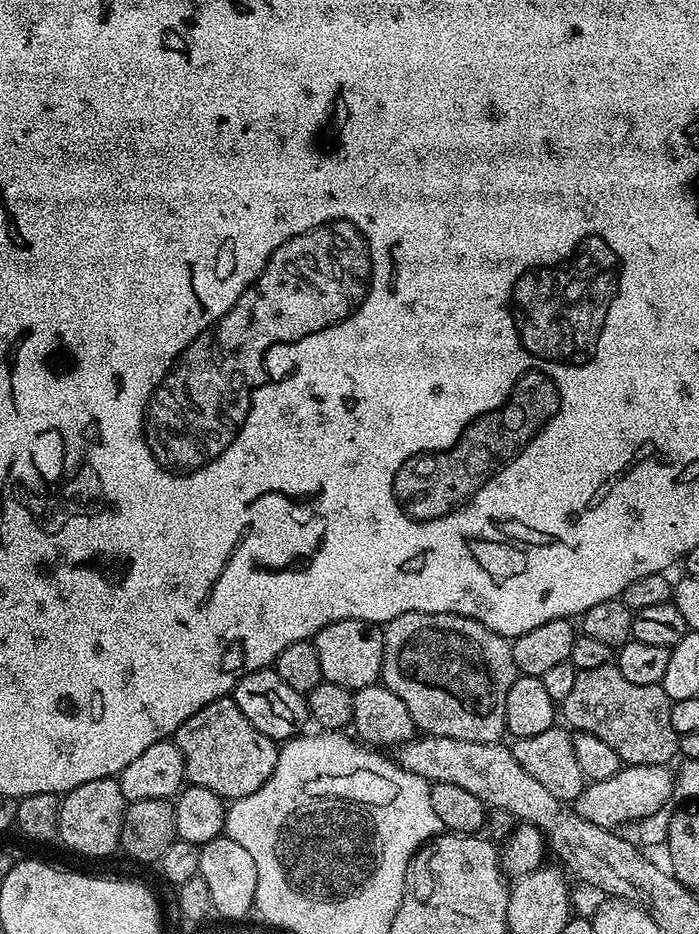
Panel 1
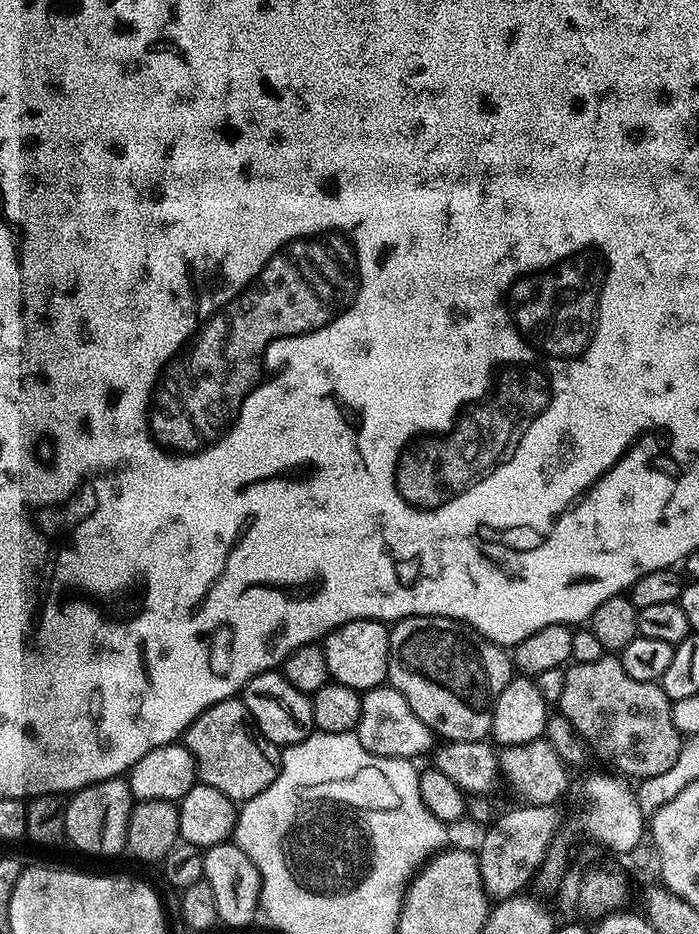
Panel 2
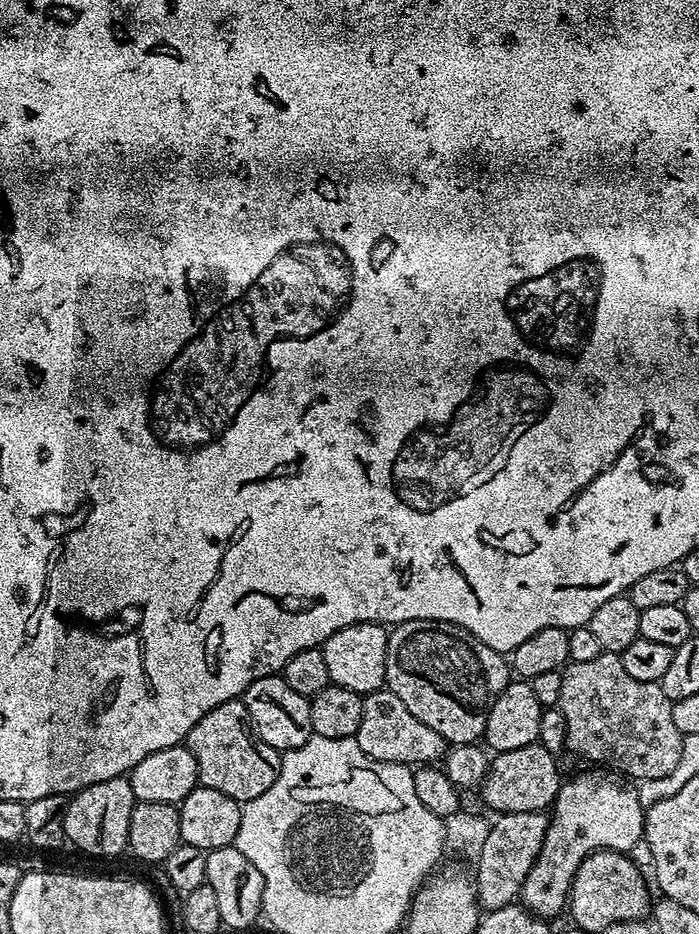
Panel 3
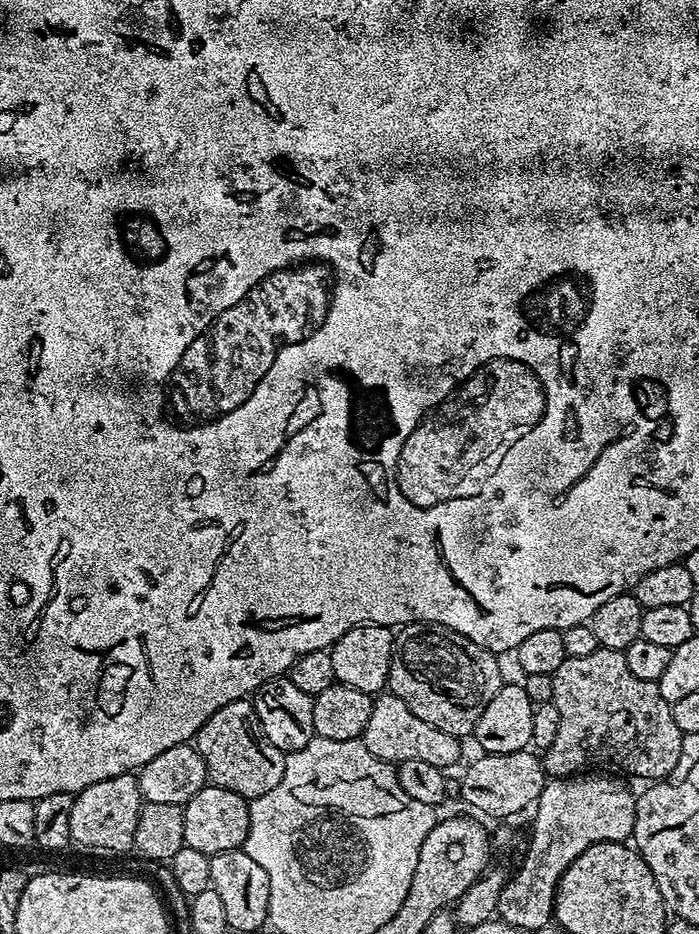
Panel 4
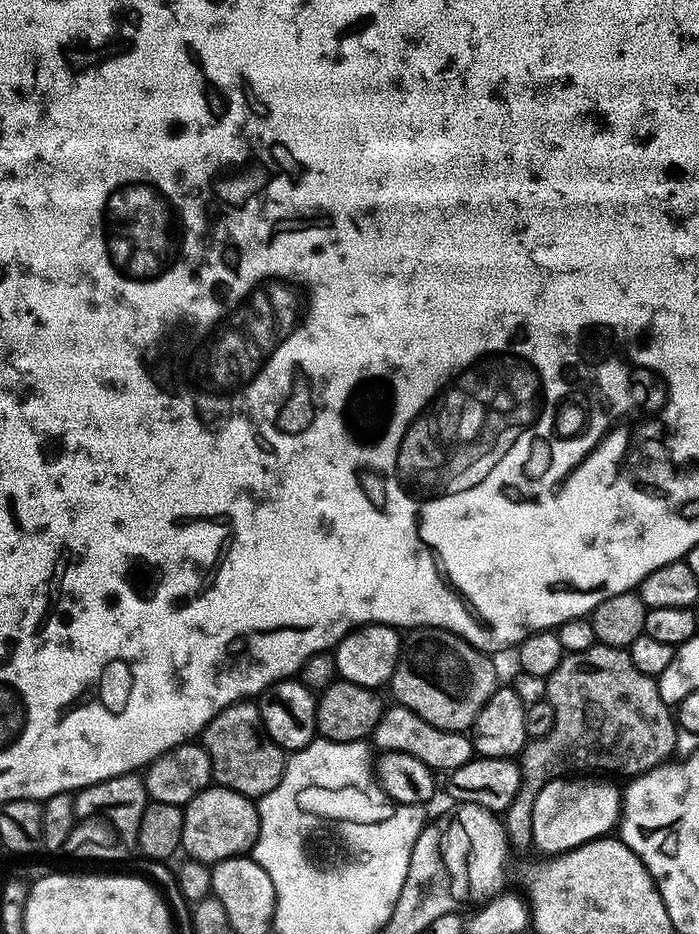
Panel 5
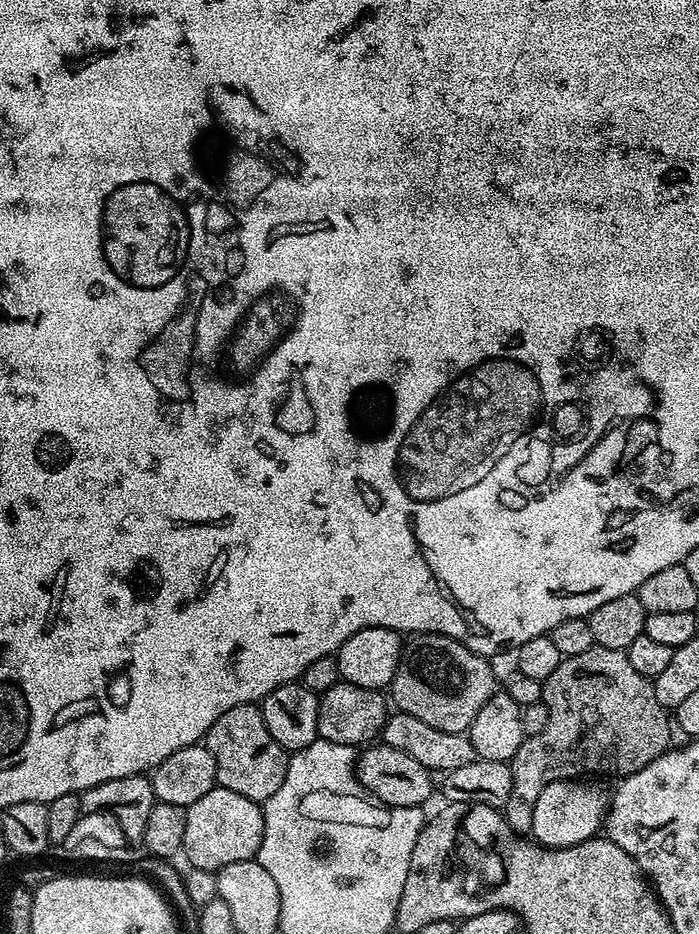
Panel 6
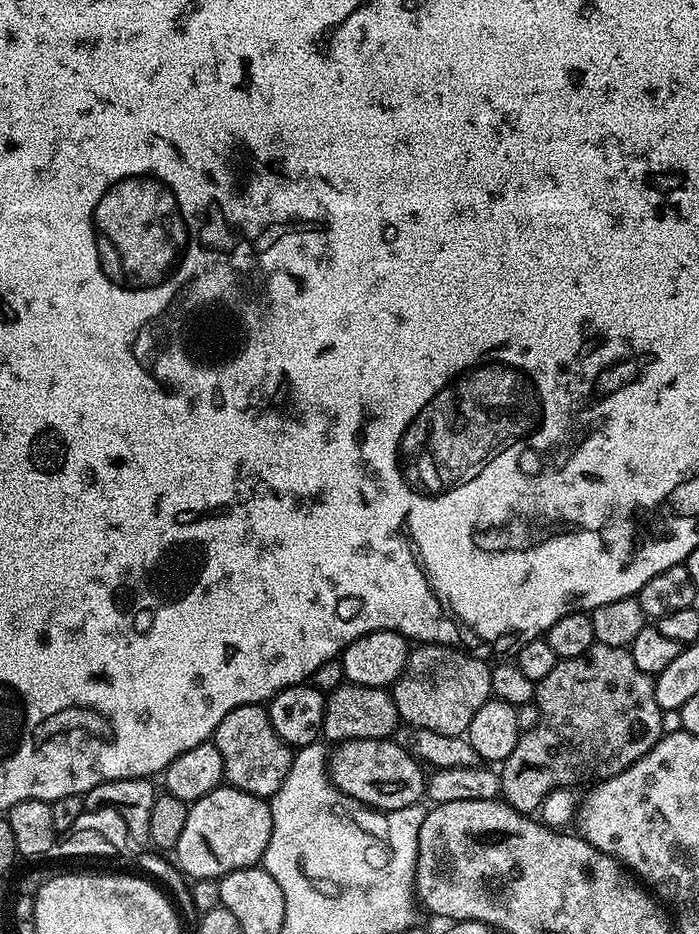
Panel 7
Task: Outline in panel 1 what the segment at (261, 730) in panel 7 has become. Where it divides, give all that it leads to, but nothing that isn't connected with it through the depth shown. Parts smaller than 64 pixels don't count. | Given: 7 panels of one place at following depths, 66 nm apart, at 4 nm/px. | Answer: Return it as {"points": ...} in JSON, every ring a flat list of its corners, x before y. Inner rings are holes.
{"points":[[215,700,190,714,174,733,174,742,184,759,184,779,189,785,214,790,225,801,241,800,261,788,274,774,280,753,277,741,262,734,238,710,235,700]]}

